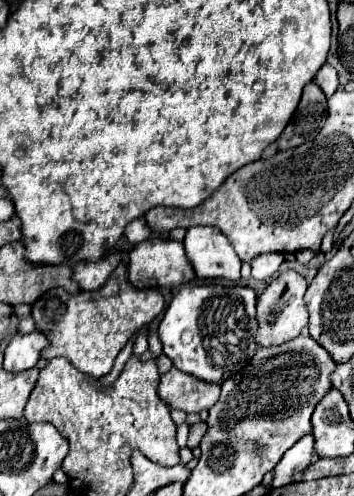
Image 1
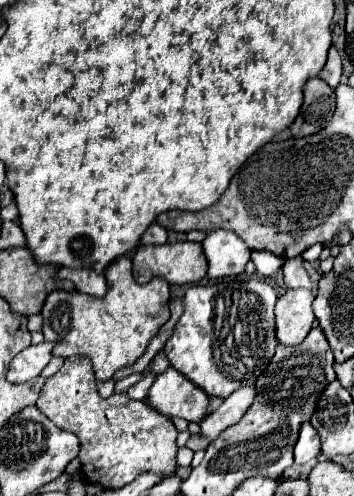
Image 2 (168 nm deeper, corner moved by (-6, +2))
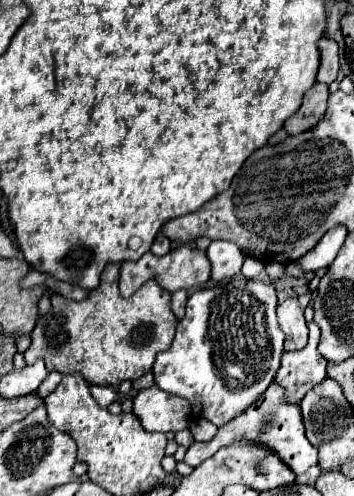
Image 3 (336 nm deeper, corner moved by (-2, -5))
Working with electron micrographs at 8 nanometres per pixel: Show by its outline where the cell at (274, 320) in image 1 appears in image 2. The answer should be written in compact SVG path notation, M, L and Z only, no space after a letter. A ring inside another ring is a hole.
M305 288L287 290L277 298L275 316L277 316L277 340L285 346L295 346L305 340L315 320L313 314L313 292Z

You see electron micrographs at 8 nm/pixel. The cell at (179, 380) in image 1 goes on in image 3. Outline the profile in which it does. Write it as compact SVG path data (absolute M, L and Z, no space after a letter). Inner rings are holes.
M157 385L141 389L133 399L133 413L147 431L179 431L189 425L191 405L179 395L171 395Z

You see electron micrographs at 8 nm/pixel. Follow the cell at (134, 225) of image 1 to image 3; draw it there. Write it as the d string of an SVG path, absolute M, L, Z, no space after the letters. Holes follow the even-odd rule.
M159 233L159 235L155 237L153 245L151 245L151 253L153 253L153 255L165 255L169 249L171 249L171 241L169 241L163 233Z

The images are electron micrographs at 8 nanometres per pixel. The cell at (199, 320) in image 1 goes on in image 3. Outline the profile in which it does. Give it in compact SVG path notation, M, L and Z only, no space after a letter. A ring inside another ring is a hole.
M237 275L227 285L195 291L187 301L187 313L177 325L171 347L159 353L155 359L155 385L159 385L163 391L185 397L191 403L195 419L205 417L217 427L231 421L263 395L279 369L279 359L283 353L283 333L279 333L275 307L275 287L271 283L247 281L243 275Z

